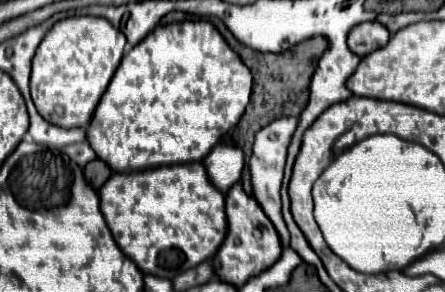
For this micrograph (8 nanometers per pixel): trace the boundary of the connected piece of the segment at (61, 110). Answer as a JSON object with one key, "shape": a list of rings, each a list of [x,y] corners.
{"shape":[[[75,16],[59,20],[43,38],[39,44],[35,56],[33,56],[33,70],[31,70],[31,98],[35,102],[37,112],[51,124],[57,124],[61,128],[77,128],[91,120],[99,98],[103,96],[109,80],[113,78],[125,50],[125,34],[119,32],[109,24],[109,20],[87,20],[95,16]]]}

